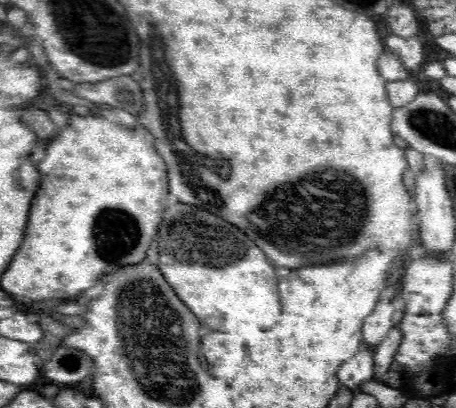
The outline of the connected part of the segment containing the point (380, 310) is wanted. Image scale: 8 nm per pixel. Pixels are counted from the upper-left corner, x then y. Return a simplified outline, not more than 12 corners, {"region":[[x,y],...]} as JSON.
{"region":[[379,300],[365,318],[363,345],[377,352],[397,309]]}

